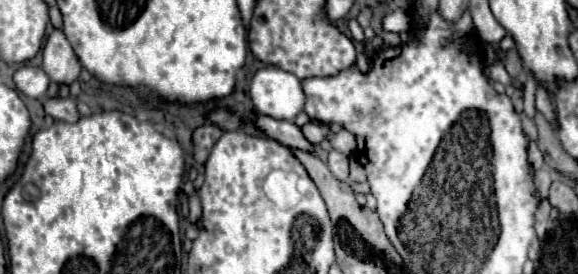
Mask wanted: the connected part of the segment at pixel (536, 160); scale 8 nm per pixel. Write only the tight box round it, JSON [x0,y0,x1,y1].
[528,141,545,170]

